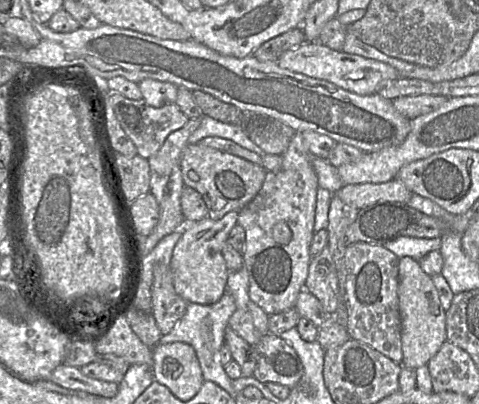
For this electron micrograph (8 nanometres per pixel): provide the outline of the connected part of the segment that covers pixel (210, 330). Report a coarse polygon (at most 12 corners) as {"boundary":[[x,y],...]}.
{"boundary":[[235,301],[189,302],[158,344],[196,352],[204,380],[222,384],[219,350]]}

